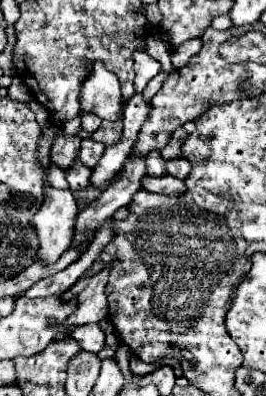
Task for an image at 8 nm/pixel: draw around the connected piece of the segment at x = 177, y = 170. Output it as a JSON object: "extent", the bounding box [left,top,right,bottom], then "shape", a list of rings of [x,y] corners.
{"extent":[167,158,189,178],"shape":[[[179,158],[179,160],[171,160],[171,162],[167,162],[167,174],[171,174],[171,176],[177,176],[177,178],[185,178],[187,176],[187,172],[189,172],[189,168],[187,168],[189,164],[187,164],[187,160],[185,158]]]}

